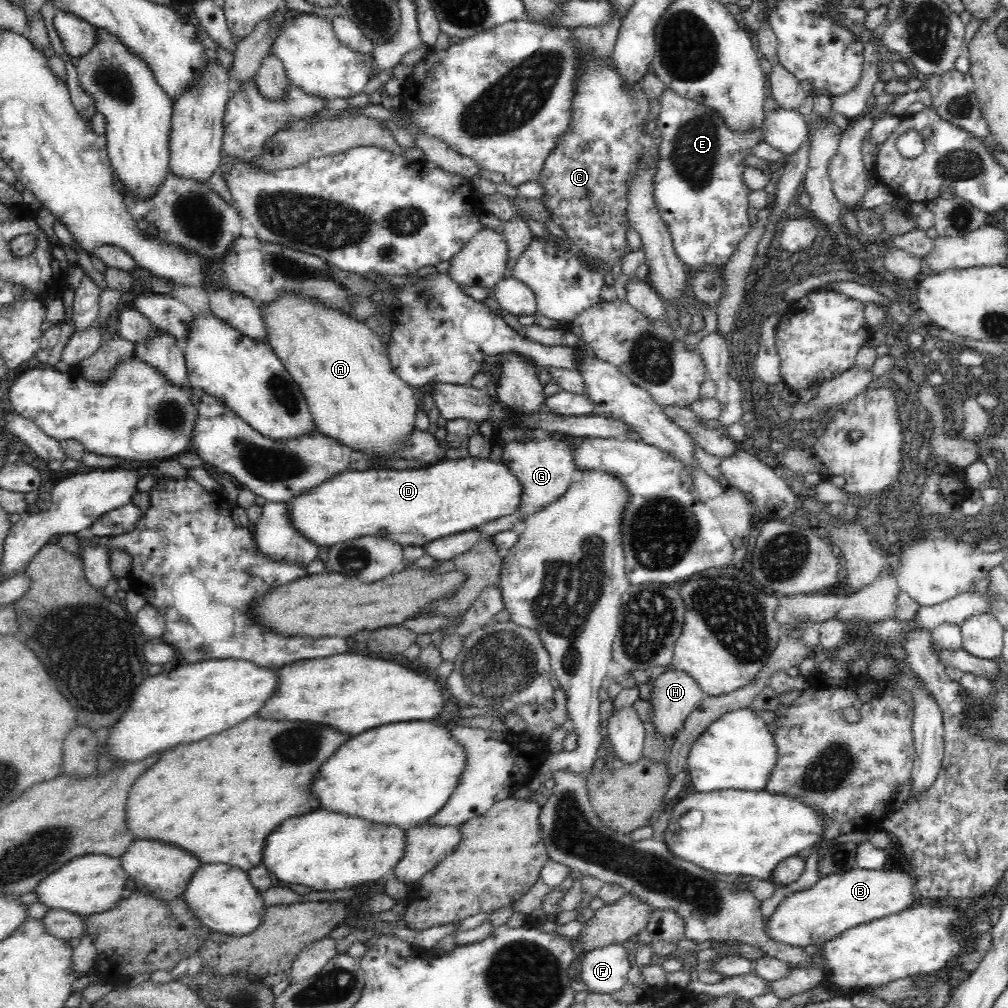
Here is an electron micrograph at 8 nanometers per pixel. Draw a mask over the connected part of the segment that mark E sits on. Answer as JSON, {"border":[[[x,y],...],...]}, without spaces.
{"border":[[[670,87],[664,92],[662,112],[656,124],[662,132],[662,140],[656,162],[657,172],[653,179],[654,205],[660,213],[660,219],[668,227],[680,262],[686,268],[710,272],[712,265],[728,264],[730,256],[752,226],[748,219],[748,188],[742,184],[742,162],[752,154],[752,148],[758,144],[760,136],[731,132],[718,112],[712,111],[706,104],[694,103],[694,100],[674,93]]]}

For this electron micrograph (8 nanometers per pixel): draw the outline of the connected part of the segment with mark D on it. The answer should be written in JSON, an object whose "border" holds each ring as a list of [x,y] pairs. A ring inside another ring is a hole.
{"border":[[[446,460],[436,466],[393,467],[391,469],[369,469],[366,471],[345,471],[329,480],[293,497],[287,504],[289,518],[295,530],[299,530],[307,540],[330,548],[335,544],[352,542],[358,538],[380,536],[401,544],[424,546],[426,543],[462,532],[474,531],[480,524],[512,515],[519,508],[523,489],[516,476],[502,464],[492,460]]]}

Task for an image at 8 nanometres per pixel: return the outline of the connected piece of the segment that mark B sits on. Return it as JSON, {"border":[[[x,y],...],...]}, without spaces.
{"border":[[[856,866],[848,872],[821,877],[809,888],[789,894],[766,920],[762,920],[762,929],[773,942],[794,948],[824,945],[849,928],[904,910],[914,900],[914,894],[910,892],[912,880],[900,870],[861,869]]]}

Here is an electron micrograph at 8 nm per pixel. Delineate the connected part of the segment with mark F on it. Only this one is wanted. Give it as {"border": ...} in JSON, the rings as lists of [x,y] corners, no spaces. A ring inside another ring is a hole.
{"border":[[[620,944],[591,950],[584,954],[578,983],[586,985],[589,994],[612,995],[627,984],[631,963]]]}

